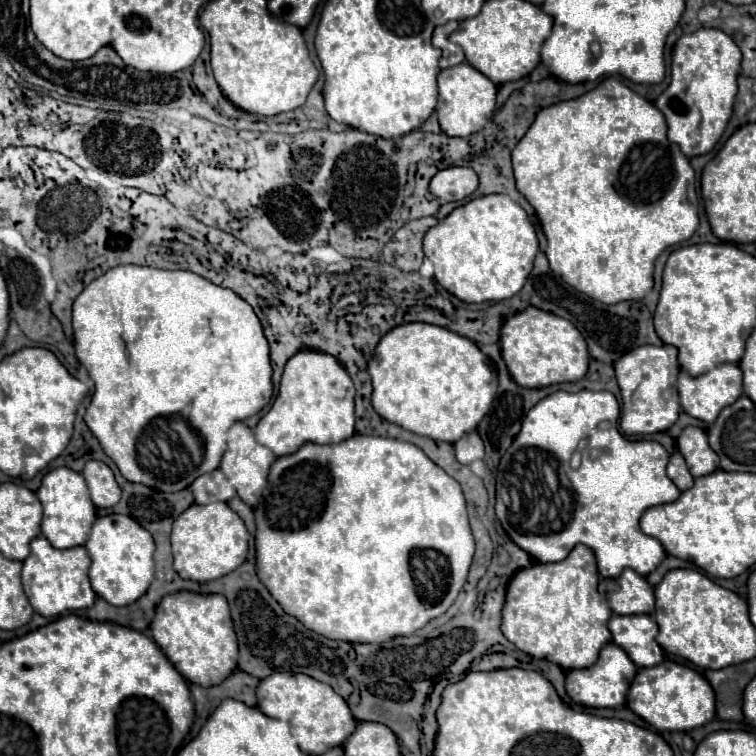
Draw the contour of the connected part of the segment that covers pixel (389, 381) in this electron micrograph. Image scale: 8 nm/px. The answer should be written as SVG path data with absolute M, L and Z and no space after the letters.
M408 322L390 330L390 334L378 342L368 372L373 388L371 404L382 418L420 436L450 444L462 434L476 430L496 398L497 373L490 358L472 340L426 322Z

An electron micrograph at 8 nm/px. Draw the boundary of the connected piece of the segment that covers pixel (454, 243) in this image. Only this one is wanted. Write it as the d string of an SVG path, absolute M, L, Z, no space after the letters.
M488 194L454 208L424 238L424 254L434 264L434 279L462 302L506 300L520 292L538 252L528 214L506 194Z

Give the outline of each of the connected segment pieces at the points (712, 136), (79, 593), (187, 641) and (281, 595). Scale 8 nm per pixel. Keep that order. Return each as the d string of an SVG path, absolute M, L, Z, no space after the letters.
M702 28L694 34L684 34L672 54L672 82L658 96L656 106L668 122L668 138L676 142L688 158L706 154L720 140L736 98L736 78L740 74L742 52L734 40L716 28Z
M38 536L30 544L30 548L32 548L30 556L22 562L24 564L22 584L24 584L24 592L26 592L32 608L38 614L50 618L50 616L58 616L66 610L90 608L94 604L96 594L88 580L90 558L88 558L84 546L76 546L70 550L58 550L46 538Z
M182 590L164 596L156 606L150 630L152 638L174 668L194 684L216 686L236 670L238 642L232 628L230 608L222 594L196 594Z
M354 434L344 442L328 446L306 442L294 454L276 458L274 466L270 468L270 478L262 502L254 508L254 516L256 516L256 570L260 582L270 590L270 594L286 610L286 614L298 618L308 630L314 630L320 636L332 640L380 644L394 636L414 634L416 630L426 626L426 622L444 614L450 608L450 604L456 600L466 580L474 554L474 538L470 534L466 502L460 484L452 476L448 476L440 466L436 466L418 446L410 442L400 442L396 438Z

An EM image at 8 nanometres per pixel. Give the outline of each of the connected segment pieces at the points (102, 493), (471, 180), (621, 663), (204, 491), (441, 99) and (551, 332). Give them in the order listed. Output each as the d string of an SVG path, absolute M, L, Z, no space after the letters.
M88 460L82 470L82 476L86 478L92 502L98 508L110 508L120 500L122 490L116 484L114 472L110 470L108 464L104 464L100 460Z
M452 166L446 170L440 170L430 180L430 192L444 202L456 202L464 200L478 188L478 176L472 168L460 168Z
M610 642L600 650L600 656L594 666L570 670L566 674L566 692L574 702L580 702L590 708L618 708L626 702L626 690L630 688L634 674L636 666L634 662L630 662L630 656L620 646L614 646L614 642Z
M216 468L210 474L202 474L198 476L192 486L190 486L192 494L194 494L194 502L196 504L210 504L210 502L228 502L230 498L236 496L236 490L230 486L228 478L222 474L220 468Z
M462 62L458 66L450 66L446 70L438 72L438 106L436 106L436 114L438 114L438 122L444 134L448 136L470 136L478 130L482 130L488 120L492 118L492 112L496 108L496 92L498 86L486 78L482 72L478 72L474 66L470 66L468 62Z
M528 306L524 312L518 312L505 320L500 334L500 348L510 376L514 378L514 382L526 388L578 382L586 374L590 362L588 346L582 334L568 320L544 312L536 306Z

